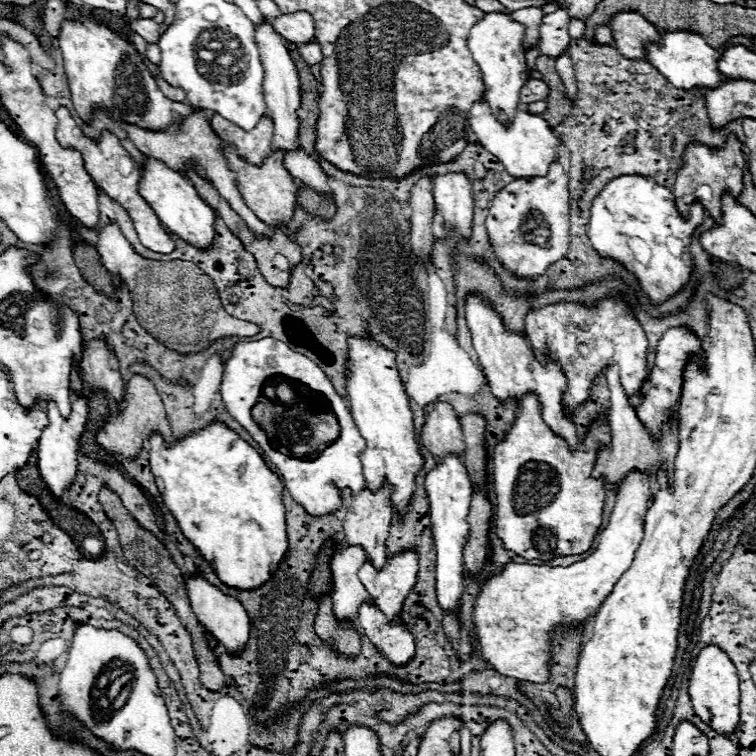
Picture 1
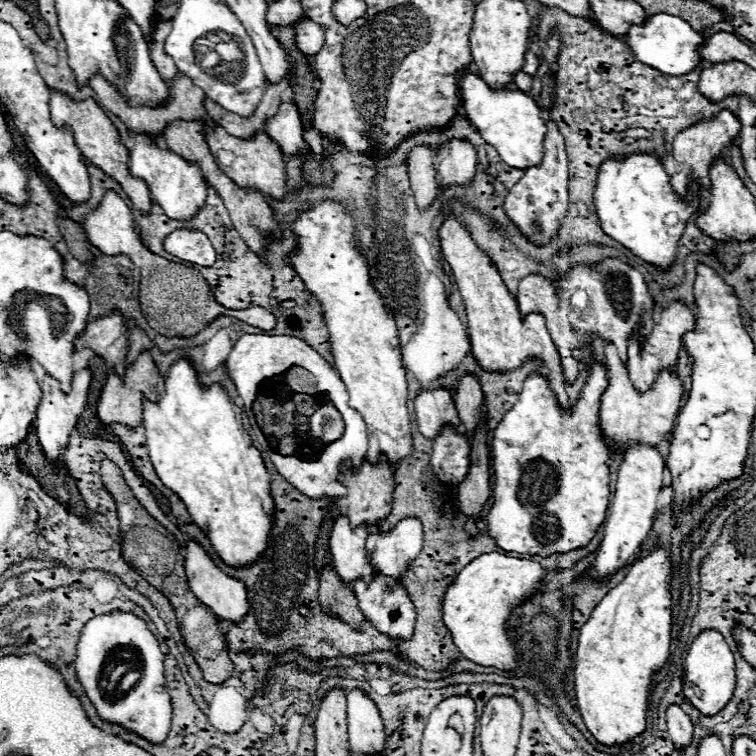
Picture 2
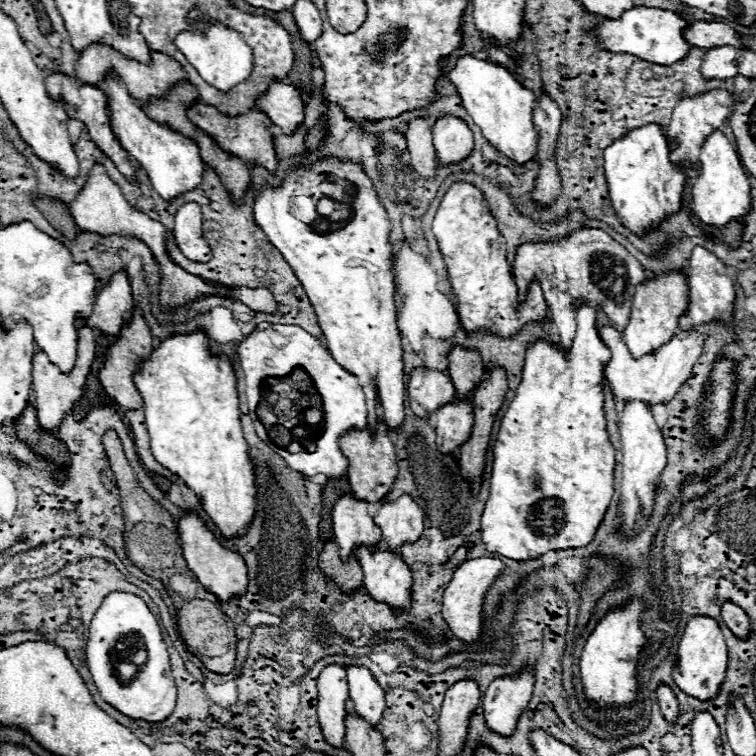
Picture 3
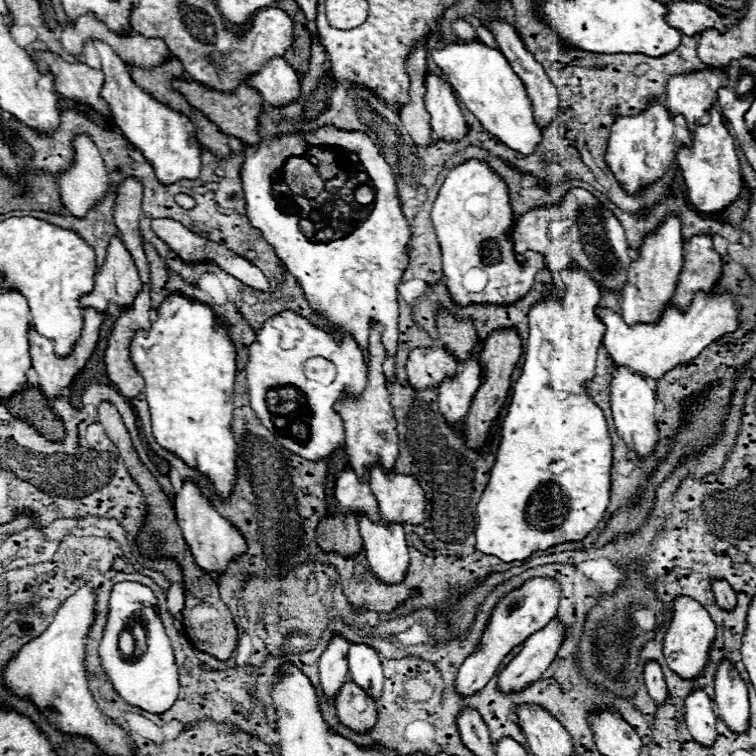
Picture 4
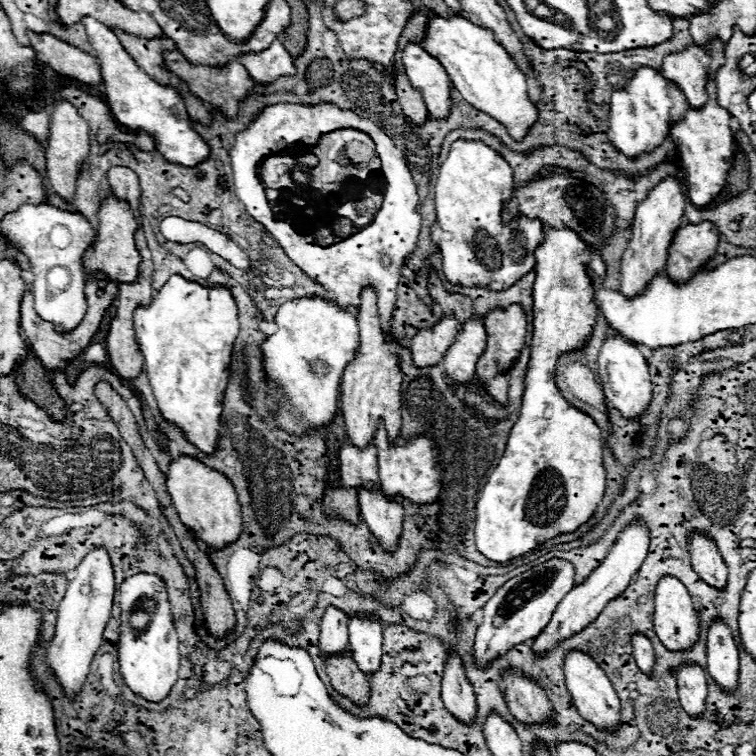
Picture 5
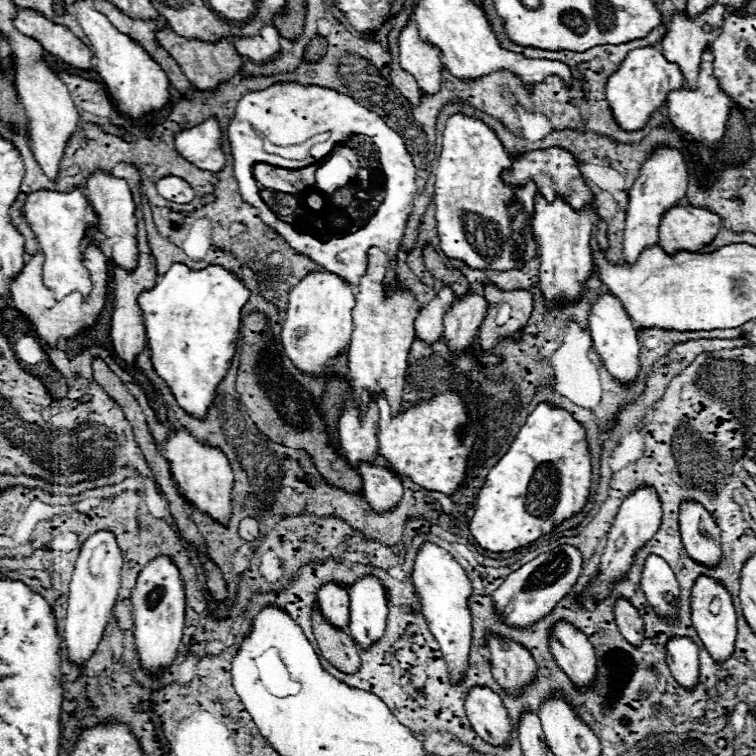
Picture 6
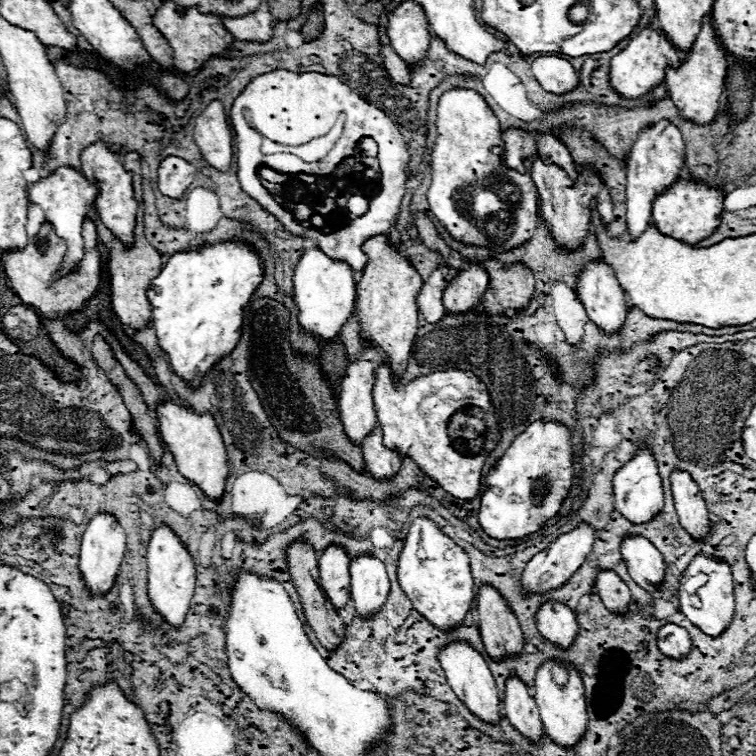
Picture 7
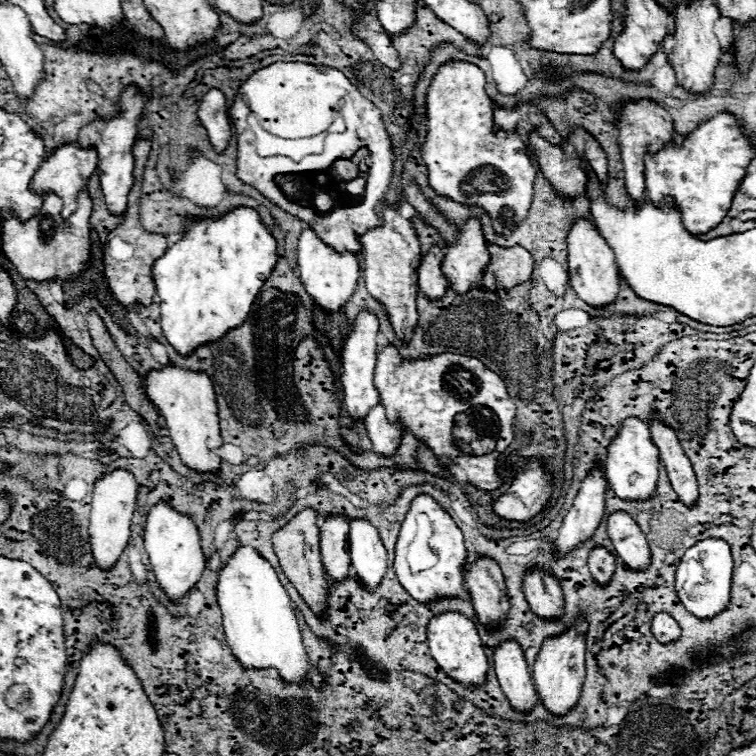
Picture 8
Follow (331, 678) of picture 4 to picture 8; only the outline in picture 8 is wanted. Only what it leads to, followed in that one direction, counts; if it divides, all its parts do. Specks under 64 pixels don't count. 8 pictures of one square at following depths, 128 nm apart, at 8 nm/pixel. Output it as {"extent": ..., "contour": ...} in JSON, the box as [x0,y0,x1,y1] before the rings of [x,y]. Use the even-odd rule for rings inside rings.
{"extent":[320,516,350,582],"contour":[[[334,516],[320,524],[320,552],[328,578],[334,582],[346,580],[350,574],[350,546],[344,516]]]}

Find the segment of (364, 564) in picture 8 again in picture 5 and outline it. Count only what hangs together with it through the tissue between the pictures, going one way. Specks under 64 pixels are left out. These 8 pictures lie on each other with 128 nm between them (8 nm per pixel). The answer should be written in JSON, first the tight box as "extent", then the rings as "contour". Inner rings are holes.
{"extent":[348,618,382,674],"contour":[[[352,618],[348,622],[350,654],[364,674],[374,674],[382,662],[382,624],[378,620]]]}

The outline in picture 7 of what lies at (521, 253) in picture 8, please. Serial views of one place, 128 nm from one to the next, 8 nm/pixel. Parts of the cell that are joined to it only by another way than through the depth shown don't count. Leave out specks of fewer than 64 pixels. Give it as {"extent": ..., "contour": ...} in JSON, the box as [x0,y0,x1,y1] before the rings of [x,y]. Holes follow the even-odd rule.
{"extent":[484,260,534,310],"contour":[[[486,260],[484,268],[490,276],[488,286],[492,288],[498,302],[512,310],[530,306],[534,296],[534,276],[528,268],[518,264],[514,270],[502,270],[496,260]]]}

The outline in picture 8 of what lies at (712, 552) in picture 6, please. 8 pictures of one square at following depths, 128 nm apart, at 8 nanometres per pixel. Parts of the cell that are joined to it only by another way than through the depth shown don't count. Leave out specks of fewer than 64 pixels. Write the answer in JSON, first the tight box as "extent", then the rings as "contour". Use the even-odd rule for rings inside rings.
{"extent":[650,422,698,506],"contour":[[[660,422],[650,424],[652,440],[660,450],[660,460],[666,466],[670,486],[686,506],[694,506],[698,500],[698,484],[692,470],[690,460],[686,458],[682,446],[678,444],[678,438],[672,428],[666,428]]]}

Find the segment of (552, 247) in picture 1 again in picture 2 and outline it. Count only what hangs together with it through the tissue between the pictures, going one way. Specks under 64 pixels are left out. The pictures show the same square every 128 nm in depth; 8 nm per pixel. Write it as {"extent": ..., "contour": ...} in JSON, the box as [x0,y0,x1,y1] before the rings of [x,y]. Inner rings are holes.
{"extent":[504,120,568,246],"contour":[[[546,120],[548,132],[544,140],[544,160],[538,168],[526,168],[524,176],[508,190],[504,198],[504,214],[514,222],[522,236],[538,246],[548,244],[558,236],[560,224],[568,208],[568,158],[564,138],[552,120]]]}

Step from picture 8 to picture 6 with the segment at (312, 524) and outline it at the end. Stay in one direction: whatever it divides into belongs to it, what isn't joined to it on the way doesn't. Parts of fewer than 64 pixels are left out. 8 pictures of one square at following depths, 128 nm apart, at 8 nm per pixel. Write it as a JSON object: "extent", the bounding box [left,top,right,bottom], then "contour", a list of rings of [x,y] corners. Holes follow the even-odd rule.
{"extent":[312,610,360,674],"contour":[[[316,610],[312,614],[312,628],[314,628],[314,636],[320,648],[320,654],[334,664],[334,668],[338,668],[344,674],[354,674],[360,668],[360,654],[358,654],[358,646],[354,644],[354,640],[350,638],[350,634],[330,626],[320,610]]]}

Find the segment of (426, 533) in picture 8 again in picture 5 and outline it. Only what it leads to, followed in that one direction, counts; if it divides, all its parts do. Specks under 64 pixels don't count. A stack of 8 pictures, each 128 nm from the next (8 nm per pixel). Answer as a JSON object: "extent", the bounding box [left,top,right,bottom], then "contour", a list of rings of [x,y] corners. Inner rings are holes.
{"extent":[442,658,478,724],"contour":[[[460,658],[446,660],[446,672],[442,678],[442,700],[452,716],[458,716],[462,724],[474,724],[478,710],[472,686],[464,676],[464,668]]]}

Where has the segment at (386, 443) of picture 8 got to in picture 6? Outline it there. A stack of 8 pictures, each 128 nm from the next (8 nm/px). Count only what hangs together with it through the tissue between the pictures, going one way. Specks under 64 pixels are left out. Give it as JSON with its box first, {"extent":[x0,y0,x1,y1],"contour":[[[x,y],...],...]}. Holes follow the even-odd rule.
{"extent":[358,464,402,512],"contour":[[[360,464],[358,474],[362,476],[362,492],[374,512],[388,512],[402,500],[402,480],[386,466]]]}

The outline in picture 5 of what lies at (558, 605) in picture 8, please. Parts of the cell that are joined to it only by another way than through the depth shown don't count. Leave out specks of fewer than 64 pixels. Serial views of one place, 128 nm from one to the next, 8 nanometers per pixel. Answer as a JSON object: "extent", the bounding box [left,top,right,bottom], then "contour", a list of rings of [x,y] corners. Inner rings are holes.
{"extent":[564,652,622,732],"contour":[[[570,652],[564,664],[564,674],[566,674],[566,686],[568,692],[574,700],[574,706],[578,708],[578,714],[592,722],[598,730],[608,730],[614,732],[618,730],[618,726],[622,724],[622,716],[620,716],[620,700],[618,694],[614,692],[610,680],[604,676],[604,672],[596,666],[596,662],[584,654],[584,652]]]}

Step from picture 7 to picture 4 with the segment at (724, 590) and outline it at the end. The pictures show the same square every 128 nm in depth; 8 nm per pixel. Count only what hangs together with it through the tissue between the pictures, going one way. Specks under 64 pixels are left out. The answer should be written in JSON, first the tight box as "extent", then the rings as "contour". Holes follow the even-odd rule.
{"extent":[716,662,750,734],"contour":[[[722,662],[716,670],[716,712],[726,722],[726,726],[734,734],[748,732],[750,724],[750,702],[748,702],[748,688],[740,678],[738,670],[732,664]]]}

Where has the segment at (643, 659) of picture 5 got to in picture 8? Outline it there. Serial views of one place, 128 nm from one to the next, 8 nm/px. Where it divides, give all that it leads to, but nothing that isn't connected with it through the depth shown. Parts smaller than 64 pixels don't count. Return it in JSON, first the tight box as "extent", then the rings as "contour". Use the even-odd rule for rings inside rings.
{"extent":[588,548,616,584],"contour":[[[592,548],[588,556],[588,568],[598,584],[610,584],[616,570],[616,558],[606,548]]]}

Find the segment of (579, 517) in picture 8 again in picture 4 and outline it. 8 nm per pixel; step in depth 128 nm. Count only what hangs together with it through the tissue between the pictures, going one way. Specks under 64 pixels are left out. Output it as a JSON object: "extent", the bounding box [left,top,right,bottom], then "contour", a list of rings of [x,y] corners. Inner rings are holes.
{"extent":[454,578,560,698],"contour":[[[532,578],[520,590],[510,592],[506,598],[502,598],[482,636],[482,648],[464,660],[464,664],[456,676],[454,686],[456,686],[458,696],[466,698],[466,696],[472,696],[474,692],[480,692],[488,684],[488,680],[496,674],[496,668],[502,662],[502,658],[514,646],[522,644],[528,636],[532,636],[536,630],[544,628],[554,618],[556,608],[558,608],[558,598],[560,598],[560,586],[550,578]]]}

